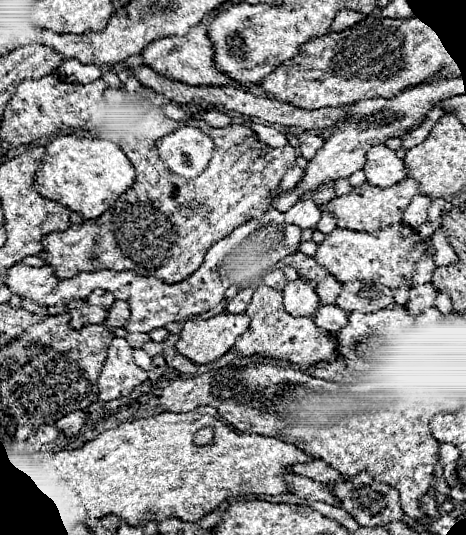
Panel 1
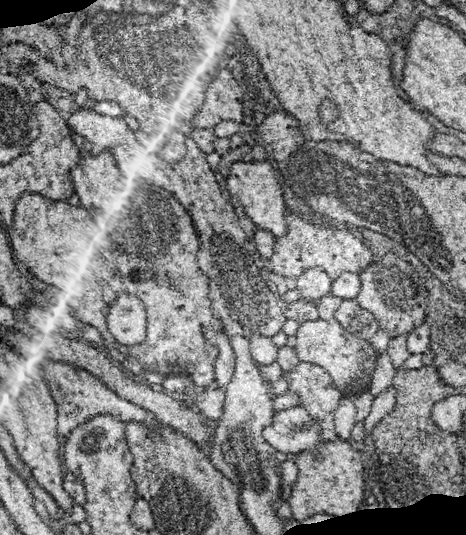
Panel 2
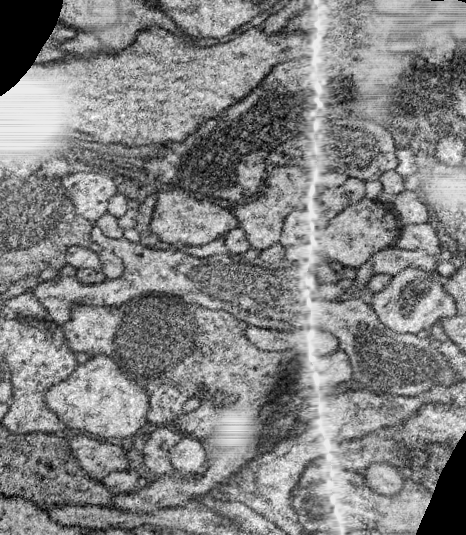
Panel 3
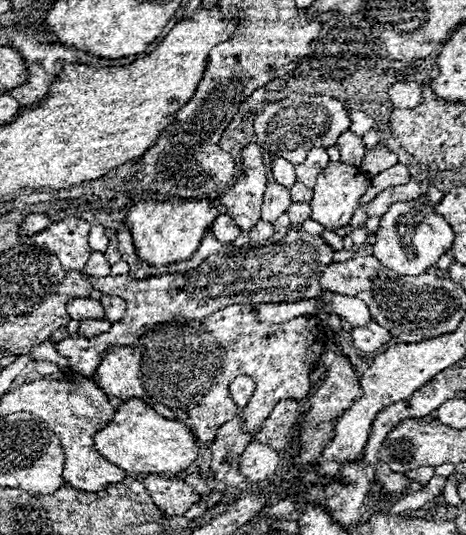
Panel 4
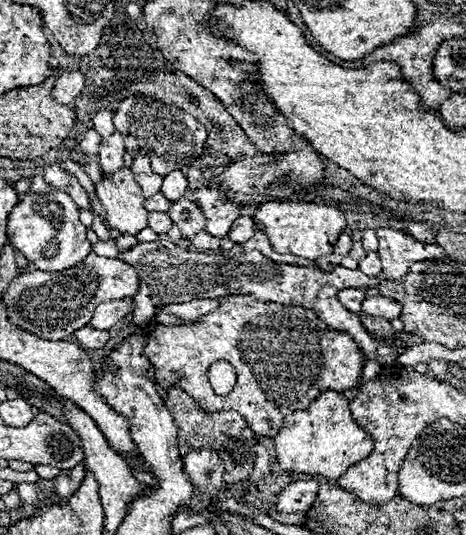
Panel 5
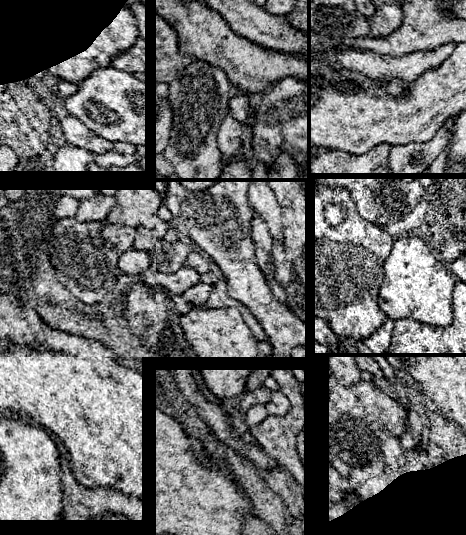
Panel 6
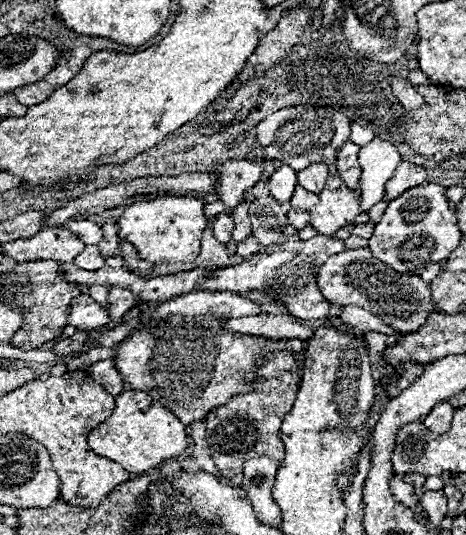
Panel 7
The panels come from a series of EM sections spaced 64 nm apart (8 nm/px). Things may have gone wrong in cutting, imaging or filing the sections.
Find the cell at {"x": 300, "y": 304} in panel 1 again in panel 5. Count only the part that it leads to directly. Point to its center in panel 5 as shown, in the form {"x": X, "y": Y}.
{"x": 183, "y": 214}

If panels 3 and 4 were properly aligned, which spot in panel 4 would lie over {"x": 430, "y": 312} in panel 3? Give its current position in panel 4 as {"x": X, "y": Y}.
{"x": 430, "y": 244}

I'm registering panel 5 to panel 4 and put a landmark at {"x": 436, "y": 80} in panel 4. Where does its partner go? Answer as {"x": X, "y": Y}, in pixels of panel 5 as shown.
{"x": 45, "y": 69}

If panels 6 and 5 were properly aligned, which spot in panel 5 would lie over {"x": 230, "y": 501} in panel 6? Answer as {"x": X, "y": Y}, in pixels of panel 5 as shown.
{"x": 436, "y": 189}

